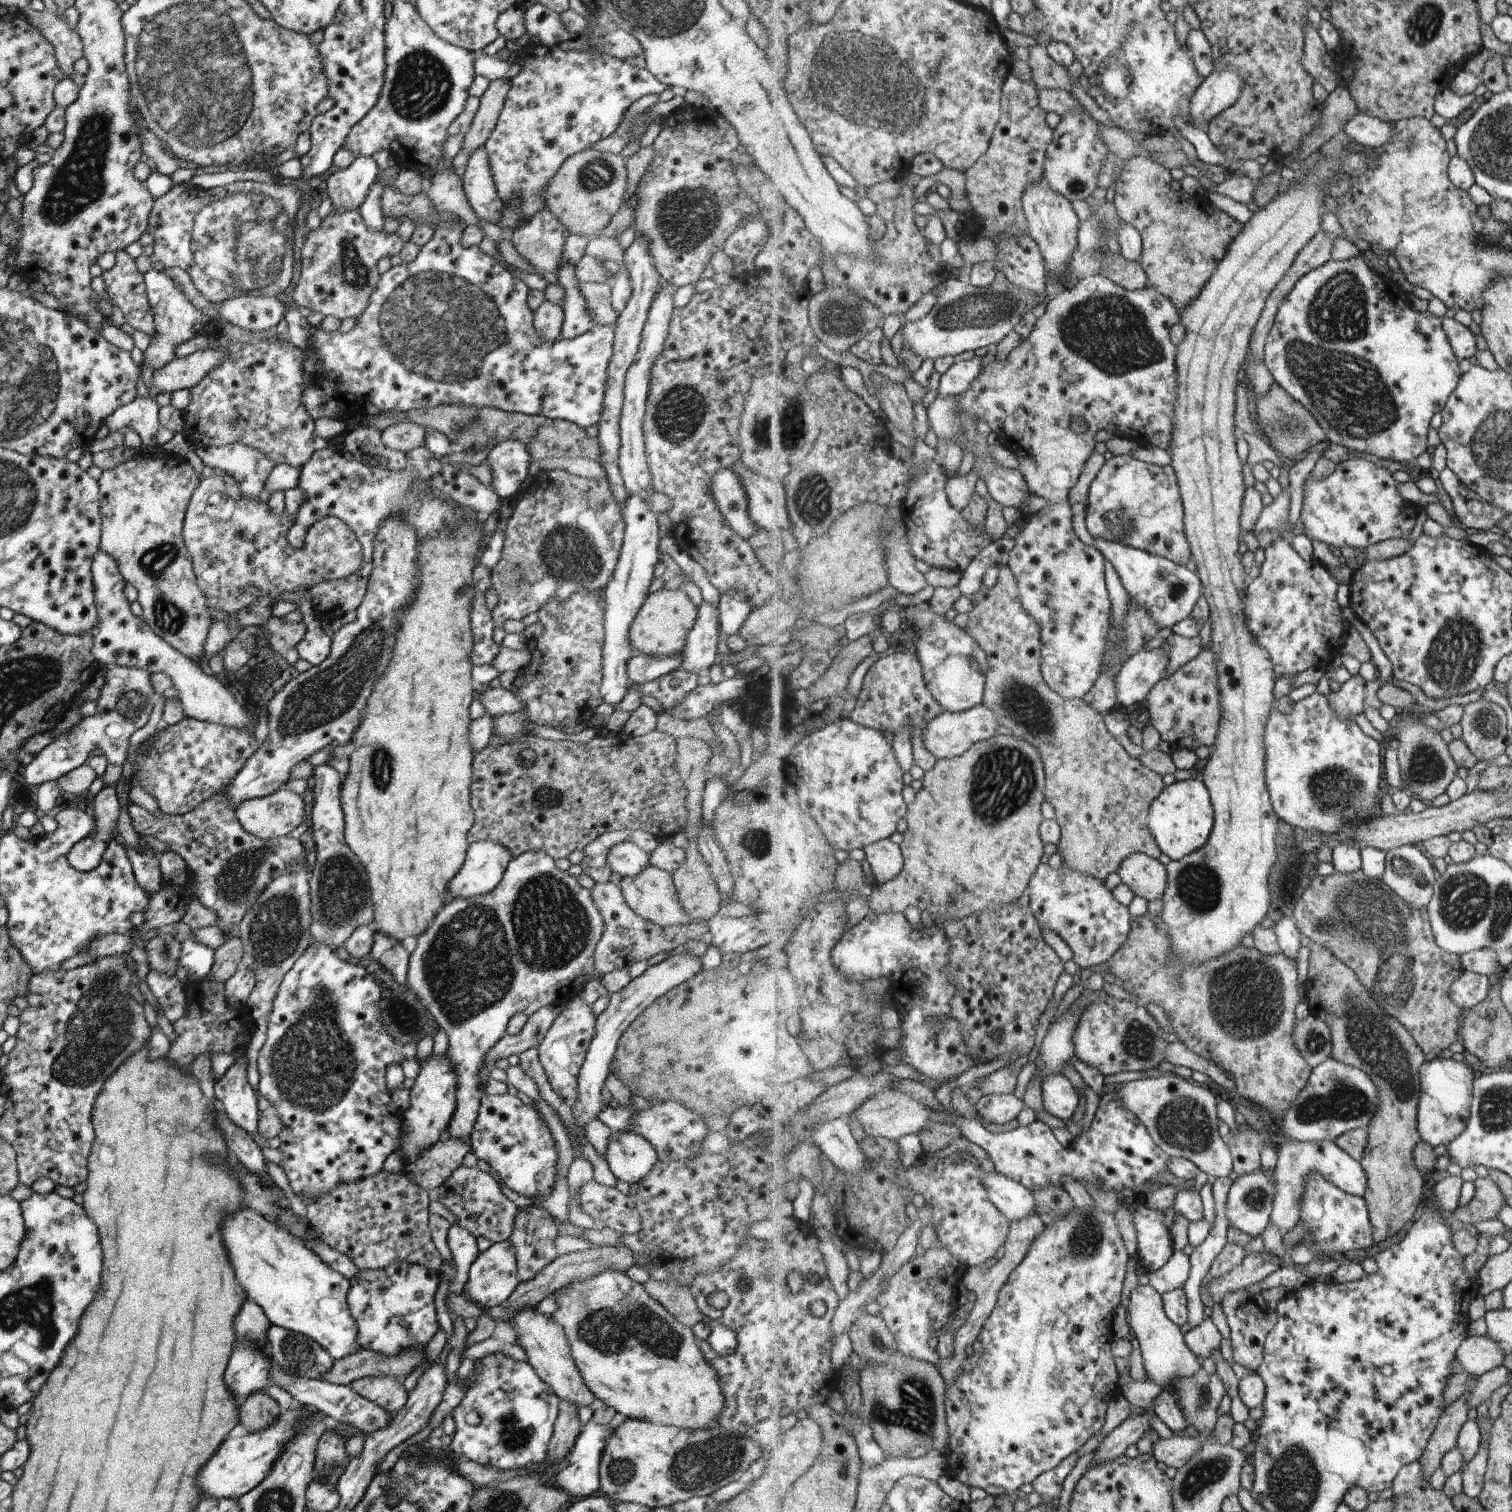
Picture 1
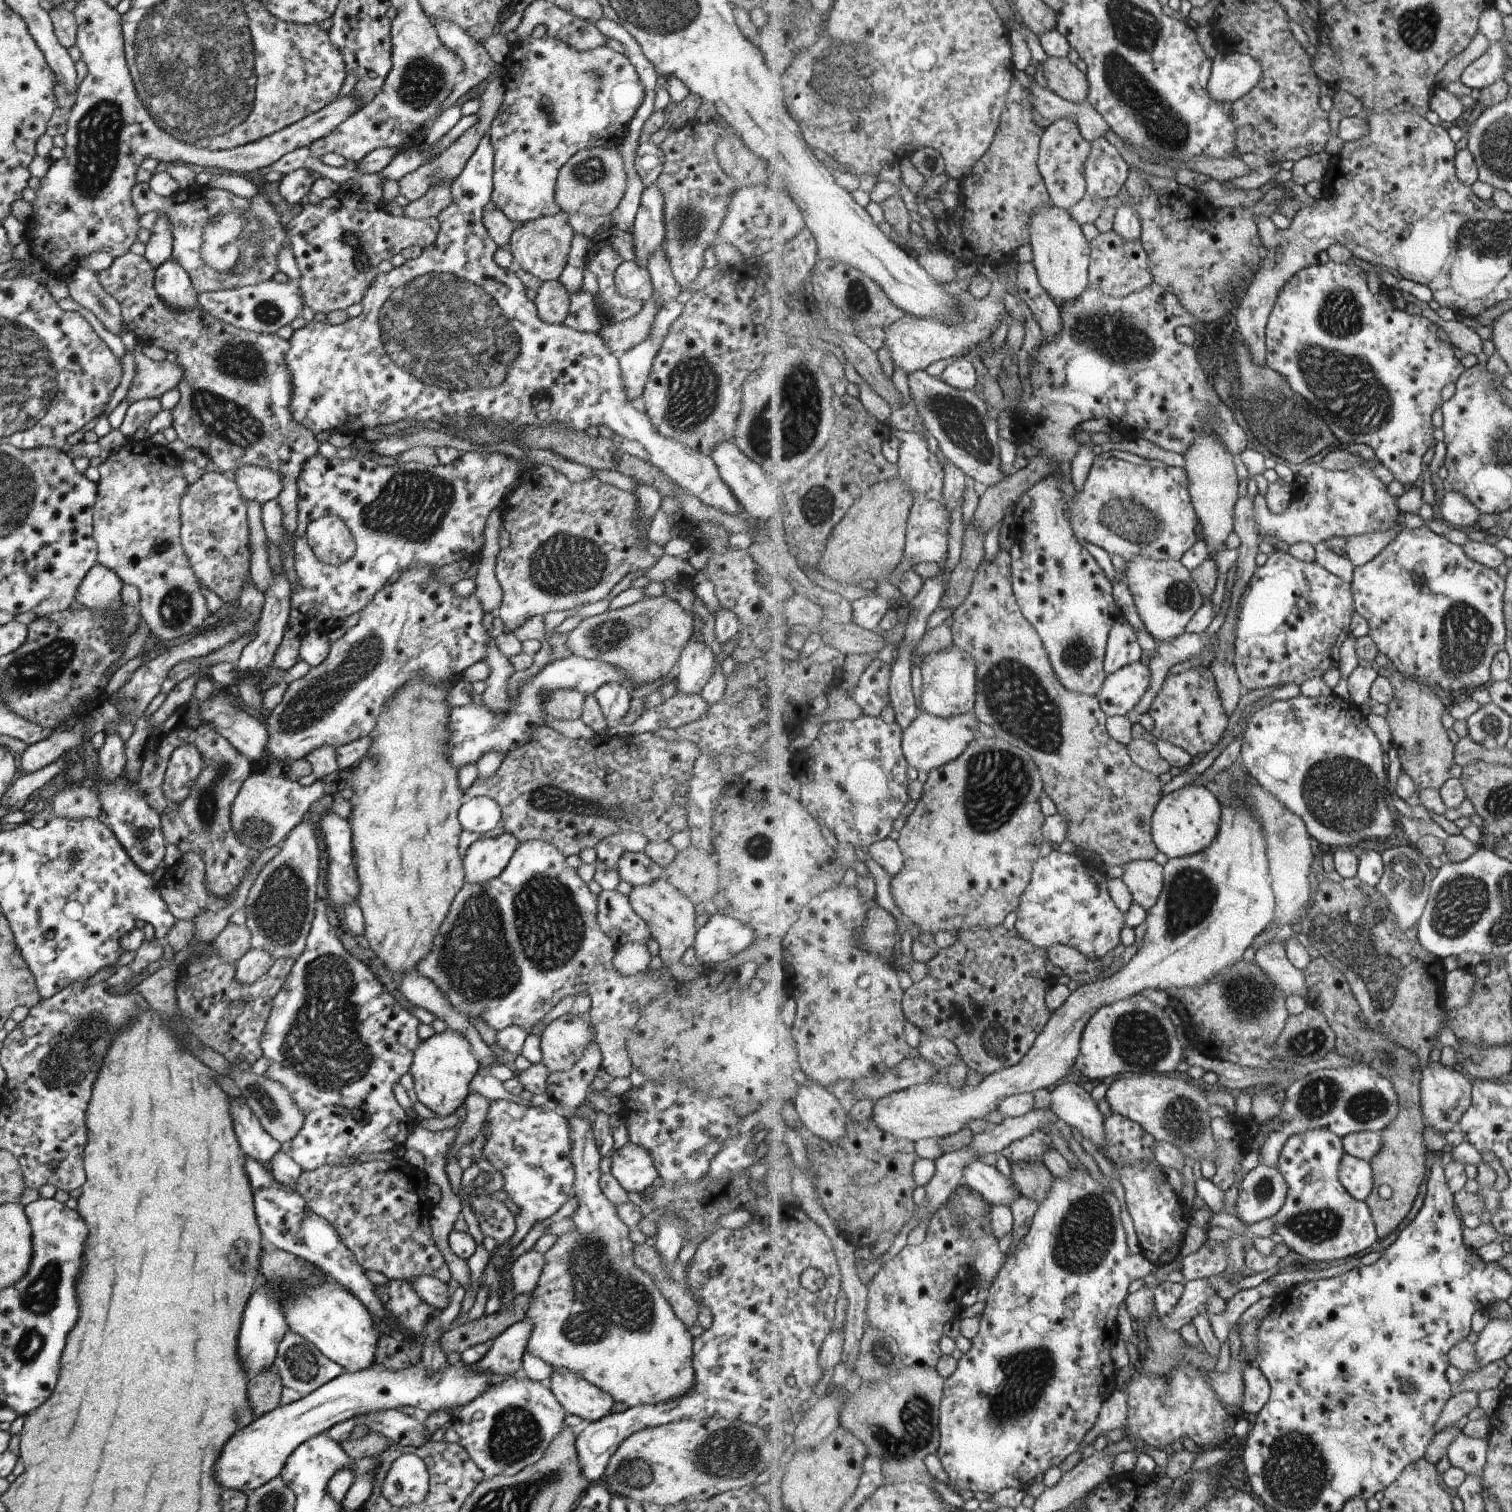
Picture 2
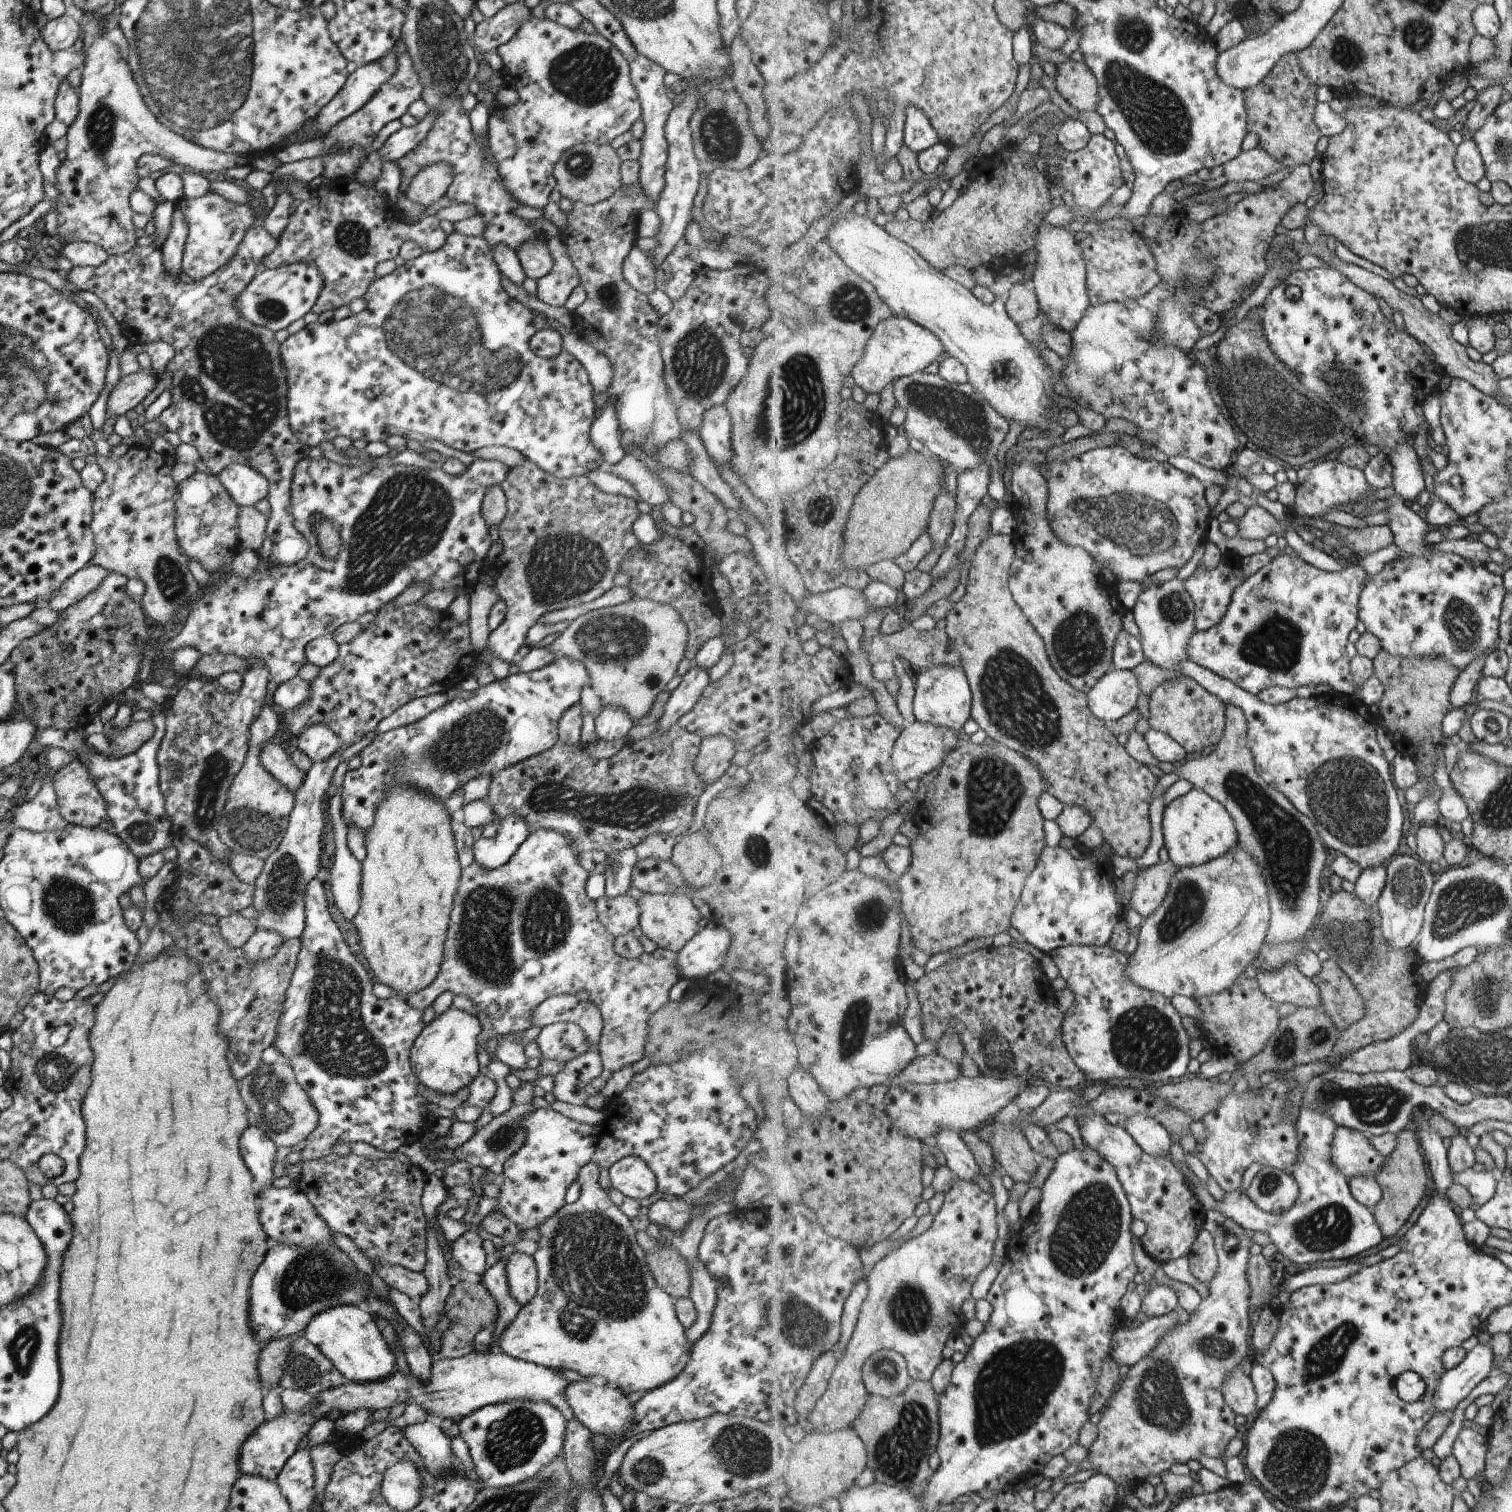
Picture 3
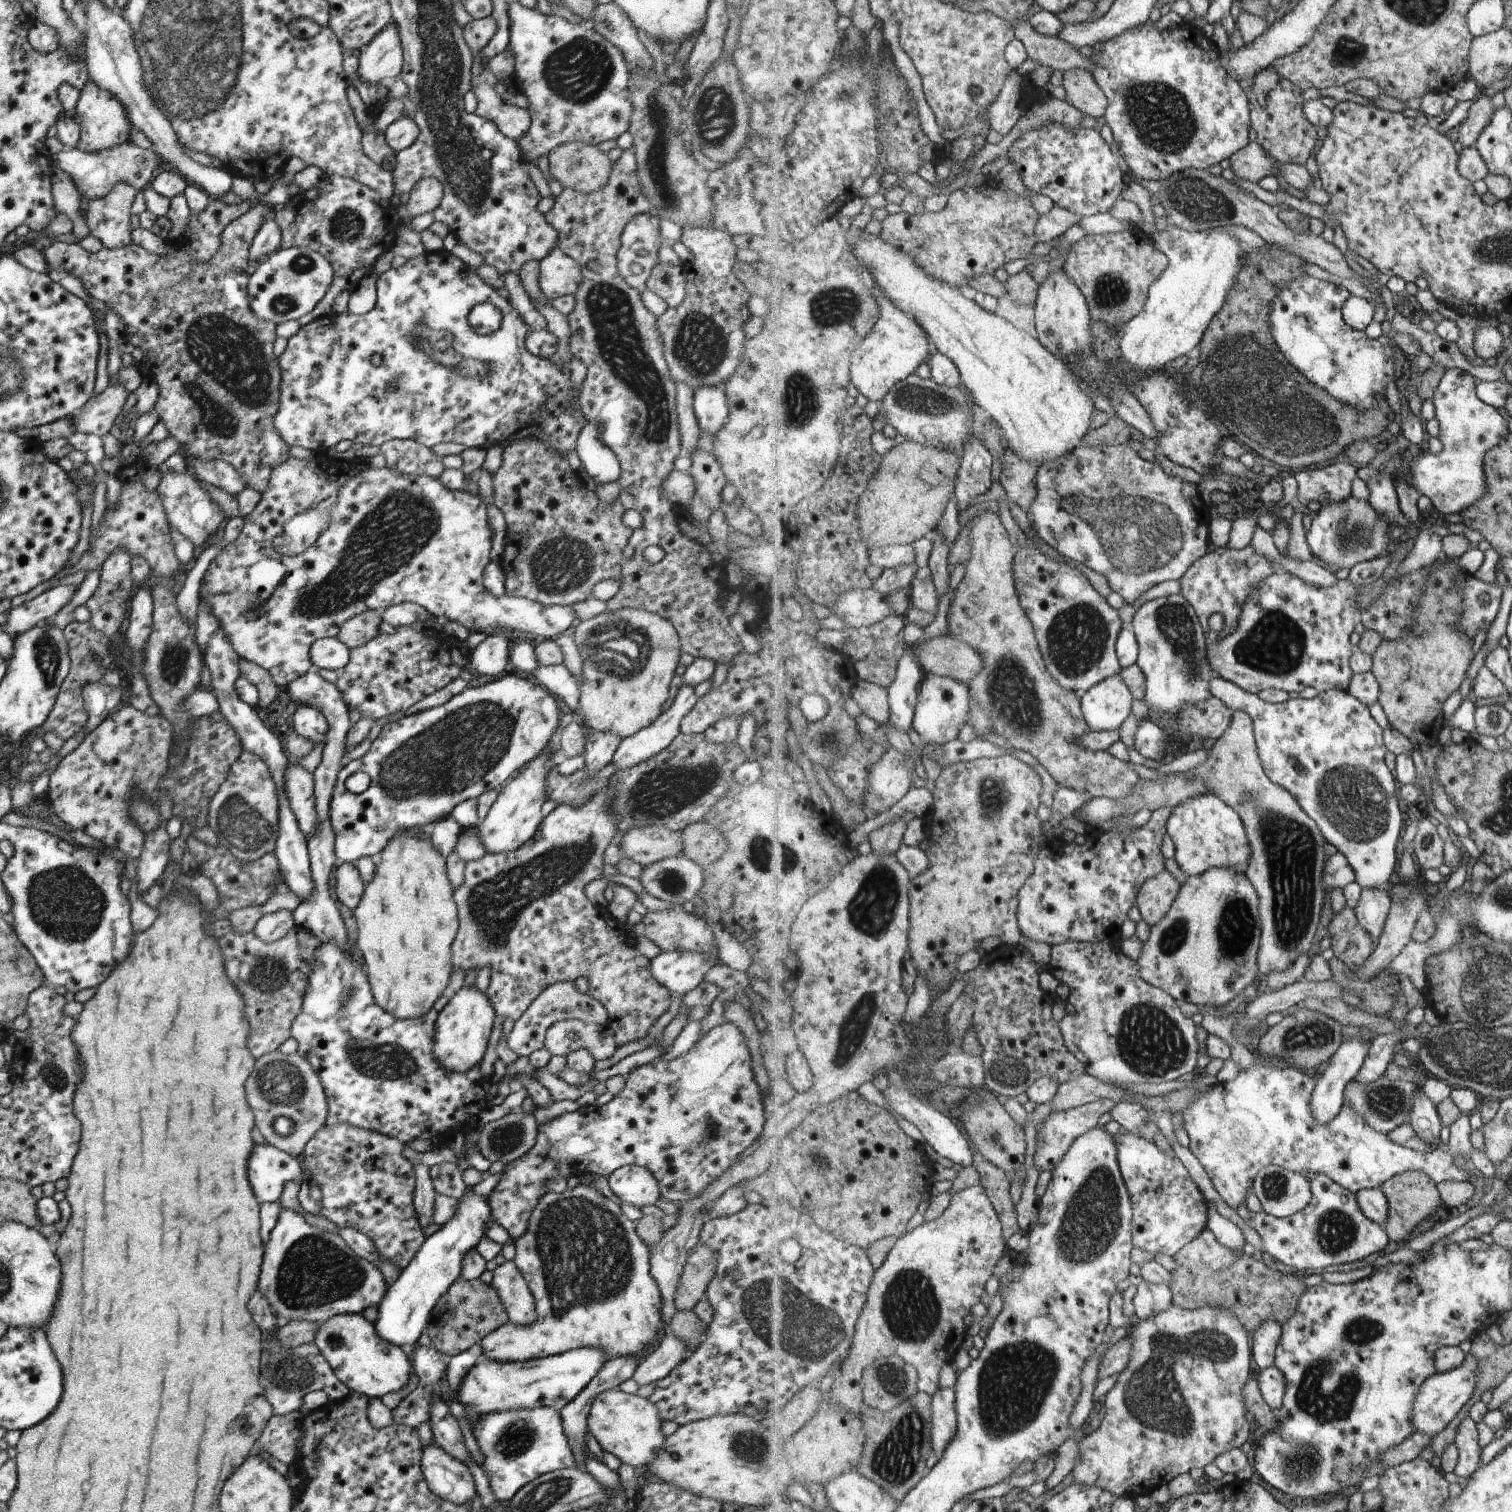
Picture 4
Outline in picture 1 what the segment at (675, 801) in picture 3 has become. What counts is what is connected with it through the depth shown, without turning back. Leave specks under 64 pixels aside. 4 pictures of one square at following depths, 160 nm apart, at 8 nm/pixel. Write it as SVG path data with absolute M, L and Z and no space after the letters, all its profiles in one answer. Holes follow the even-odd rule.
M653 729L642 736L633 737L631 735L609 736L608 733L599 731L592 740L585 743L576 743L568 740L552 741L536 737L525 731L520 734L519 739L515 739L508 745L485 745L481 750L472 755L472 773L470 780L470 797L469 804L473 811L474 821L471 828L467 831L466 839L468 844L477 841L491 841L503 845L508 853L515 858L520 854L537 851L543 852L544 855L550 856L553 860L557 858L567 858L567 855L572 850L582 850L582 848L589 844L594 838L597 838L603 833L610 833L611 831L620 831L625 828L625 804L627 804L627 820L629 820L629 828L632 830L641 830L651 833L659 840L667 839L670 835L681 831L685 828L685 821L687 810L685 809L685 796L687 796L686 788L683 786L676 769L674 768L675 758L675 741L668 734L662 733ZM523 748L531 748L535 759L533 765L529 768L521 766L518 763L518 753Z

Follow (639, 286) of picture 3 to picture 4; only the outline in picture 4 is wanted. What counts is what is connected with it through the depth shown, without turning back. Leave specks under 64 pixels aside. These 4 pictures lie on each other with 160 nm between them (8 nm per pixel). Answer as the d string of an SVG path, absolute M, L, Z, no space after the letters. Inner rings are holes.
M645 212L631 216L623 226L615 254L620 279L641 294L651 270L659 263L657 250L663 244L657 217Z

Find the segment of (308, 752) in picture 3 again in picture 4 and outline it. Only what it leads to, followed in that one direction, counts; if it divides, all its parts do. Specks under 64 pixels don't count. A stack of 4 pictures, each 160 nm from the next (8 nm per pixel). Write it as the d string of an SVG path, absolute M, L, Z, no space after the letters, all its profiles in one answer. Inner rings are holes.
M299 704L295 712L288 718L288 723L295 734L311 740L313 745L321 744L328 732L325 716L319 710L315 710L313 706Z

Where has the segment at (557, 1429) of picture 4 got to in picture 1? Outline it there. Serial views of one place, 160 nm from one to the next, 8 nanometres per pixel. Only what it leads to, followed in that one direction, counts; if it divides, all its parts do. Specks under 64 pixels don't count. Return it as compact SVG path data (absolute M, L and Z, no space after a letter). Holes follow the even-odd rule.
M498 1352L475 1359L469 1373L472 1382L466 1388L459 1404L451 1411L454 1432L447 1449L457 1457L489 1465L500 1471L541 1463L548 1451L548 1442L552 1435L552 1426L558 1413L560 1398L551 1392L527 1361L513 1360Z

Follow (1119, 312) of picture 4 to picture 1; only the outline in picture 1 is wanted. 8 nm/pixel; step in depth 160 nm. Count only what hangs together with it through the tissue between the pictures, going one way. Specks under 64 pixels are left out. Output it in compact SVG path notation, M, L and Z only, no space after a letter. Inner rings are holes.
M1121 253L1114 255L1114 257L1116 259L1106 265L1101 274L1129 290L1147 288L1148 276L1143 270L1141 262L1131 262Z

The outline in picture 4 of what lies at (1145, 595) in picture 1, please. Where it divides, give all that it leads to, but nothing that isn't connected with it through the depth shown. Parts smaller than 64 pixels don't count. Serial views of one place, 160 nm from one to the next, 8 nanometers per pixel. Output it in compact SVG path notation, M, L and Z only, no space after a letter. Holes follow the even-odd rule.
M1181 593L1146 602L1134 614L1132 625L1140 647L1137 665L1145 676L1142 701L1148 709L1175 718L1183 704L1213 698L1211 682L1218 673L1209 660L1206 632L1193 605Z

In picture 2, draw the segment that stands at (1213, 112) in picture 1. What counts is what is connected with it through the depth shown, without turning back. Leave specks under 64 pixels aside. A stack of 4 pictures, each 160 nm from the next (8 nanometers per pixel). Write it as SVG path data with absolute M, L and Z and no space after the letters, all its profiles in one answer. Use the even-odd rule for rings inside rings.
M1248 53L1218 54L1208 89L1220 103L1233 104L1251 92L1262 79L1262 64Z

